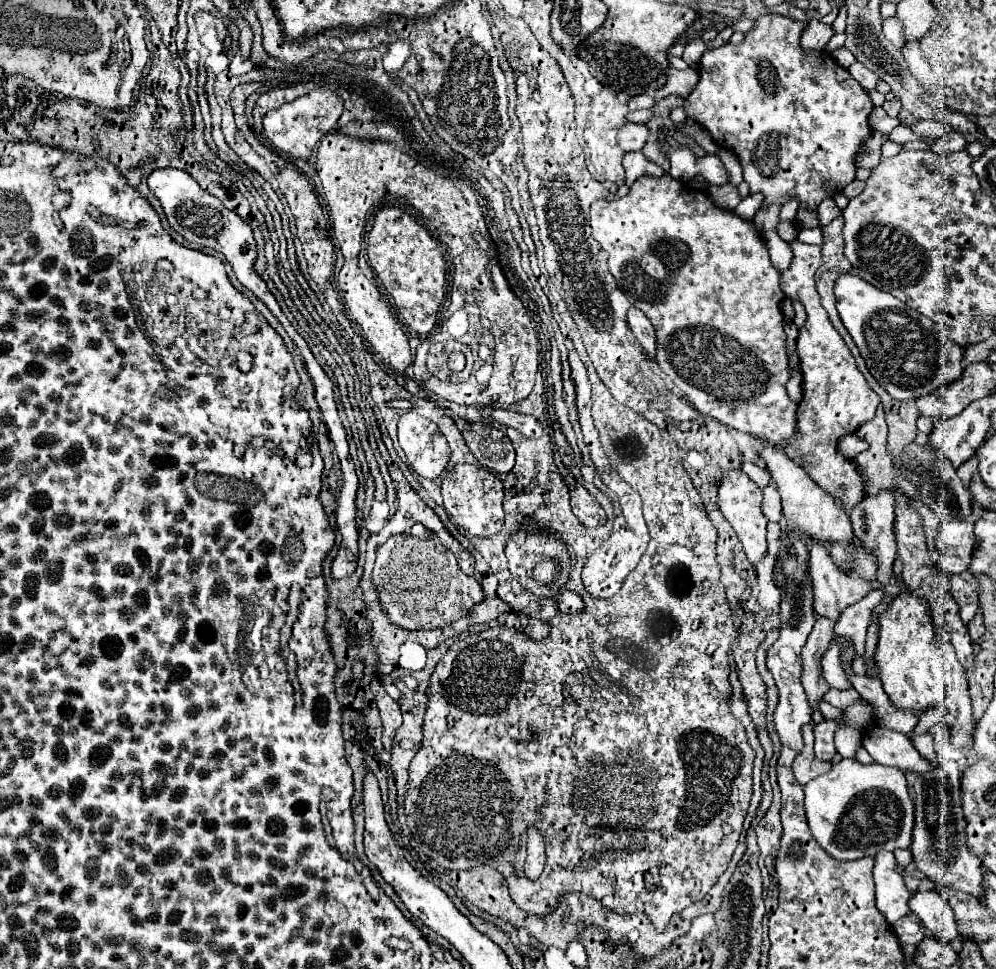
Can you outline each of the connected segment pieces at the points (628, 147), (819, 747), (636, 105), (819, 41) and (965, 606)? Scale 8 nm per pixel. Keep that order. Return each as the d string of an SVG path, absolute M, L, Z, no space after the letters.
M623 124L623 128L617 134L617 144L623 152L641 150L645 146L645 140L649 136L649 130L645 124Z
M825 720L815 726L815 756L819 760L831 760L835 756L833 736L837 732L837 724L833 720Z
M639 94L639 96L633 96L633 98L627 102L629 110L643 110L643 108L653 108L653 104L655 104L655 98L653 98L653 96L649 96L649 94Z
M809 20L801 36L801 44L807 50L825 50L831 36L833 36L833 28L829 24L823 24L819 20Z
M955 574L951 580L951 596L961 608L961 618L967 624L979 610L979 598L977 598L977 582L967 574Z

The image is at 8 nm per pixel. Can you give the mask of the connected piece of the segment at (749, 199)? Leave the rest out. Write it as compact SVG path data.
M757 192L757 194L747 194L747 196L739 202L739 206L735 208L735 212L737 212L741 218L751 220L751 218L755 216L755 212L761 208L761 204L763 204L763 198L761 198L759 192Z

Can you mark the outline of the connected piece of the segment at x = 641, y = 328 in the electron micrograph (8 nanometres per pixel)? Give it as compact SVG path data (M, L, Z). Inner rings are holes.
M631 306L627 312L627 322L629 322L629 328L633 330L637 342L643 346L643 350L647 354L655 356L655 328L651 326L649 318L641 310Z

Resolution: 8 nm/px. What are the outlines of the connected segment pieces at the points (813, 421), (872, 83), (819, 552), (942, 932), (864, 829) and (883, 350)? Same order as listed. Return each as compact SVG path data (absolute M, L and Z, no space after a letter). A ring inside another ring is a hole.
M793 240L791 248L795 256L791 268L781 272L781 288L789 298L797 298L805 306L807 320L799 328L797 336L797 354L803 372L803 400L797 406L795 436L791 436L783 448L787 456L801 464L825 492L837 498L843 508L851 510L867 496L865 480L859 468L855 468L853 460L837 452L837 444L843 436L855 434L863 422L875 416L879 396L871 390L865 376L859 372L849 348L829 322L827 312L819 302L813 276L821 264L821 246L809 246Z
M855 62L851 68L849 68L851 76L865 88L865 90L873 90L879 82L879 76L875 76L875 72L871 72L869 68L865 66L859 66L859 62Z
M809 540L809 574L811 574L811 580L813 580L813 592L815 592L815 598L813 598L813 604L815 604L815 614L817 616L827 616L829 620L837 622L839 620L839 614L855 604L857 600L861 600L863 596L867 596L871 590L879 588L881 584L877 580L869 582L869 580L859 580L859 578L849 578L845 576L831 560L829 552L825 550L823 544L815 544L815 540Z
M937 890L917 892L911 898L909 908L911 908L911 912L915 912L921 918L921 924L927 928L927 932L933 938L949 944L951 940L955 940L959 936L953 910L951 910L949 902Z
M841 760L833 764L833 768L817 776L805 786L805 814L811 828L811 834L819 842L823 850L827 850L837 860L857 860L863 856L875 856L877 852L895 850L895 848L909 848L911 846L911 830L913 830L913 816L915 804L909 794L909 784L905 774L899 768L889 768L881 764L861 764L859 760ZM857 826L857 840L849 838L849 828Z
M853 274L839 276L835 282L835 296L841 322L857 344L869 372L895 400L931 394L945 382L953 382L961 376L963 348L943 336L937 336L933 344L933 322L903 306L895 296Z

